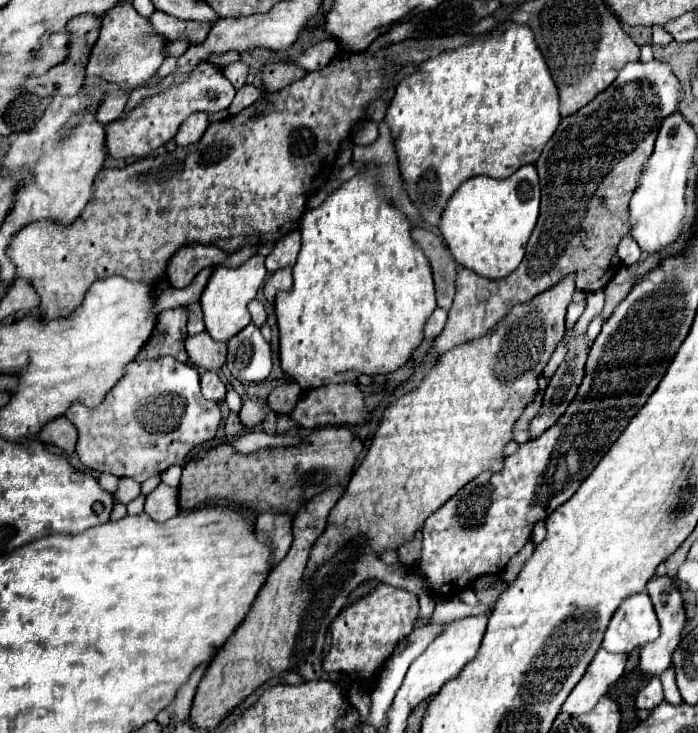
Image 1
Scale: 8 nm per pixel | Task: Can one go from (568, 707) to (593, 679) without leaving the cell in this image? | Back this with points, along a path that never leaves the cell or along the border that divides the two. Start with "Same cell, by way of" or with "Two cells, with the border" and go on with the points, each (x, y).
Same cell, by way of (580, 693)

